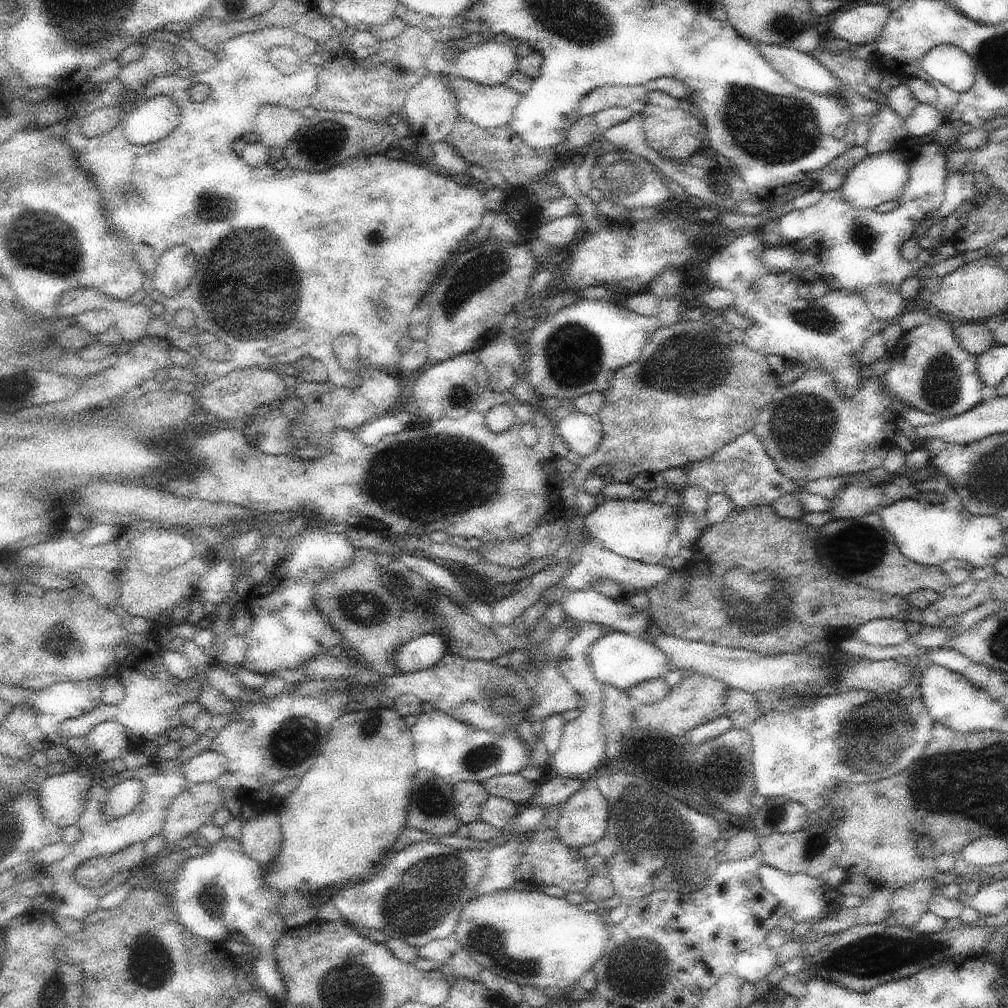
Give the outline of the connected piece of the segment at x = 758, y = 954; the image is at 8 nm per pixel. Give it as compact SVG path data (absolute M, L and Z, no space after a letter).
M768 945L755 946L736 957L733 970L742 980L755 985L765 983L765 978L774 970L778 954Z

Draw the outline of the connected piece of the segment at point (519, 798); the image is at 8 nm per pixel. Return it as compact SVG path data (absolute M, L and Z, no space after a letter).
M506 773L492 776L482 782L489 796L498 796L513 802L518 808L530 805L538 794L540 784L522 777L520 773Z

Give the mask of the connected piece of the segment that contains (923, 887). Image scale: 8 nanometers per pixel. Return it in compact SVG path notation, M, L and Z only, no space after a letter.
M918 879L895 890L892 895L891 915L902 928L912 929L929 910L930 900L939 891L935 879Z

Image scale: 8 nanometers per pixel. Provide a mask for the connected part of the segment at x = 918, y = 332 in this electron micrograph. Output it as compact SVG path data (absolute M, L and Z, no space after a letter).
M938 316L925 318L920 326L904 331L888 357L891 368L882 377L884 385L895 399L904 400L912 408L946 420L983 401L985 386L976 372L977 356L960 346L952 324Z

